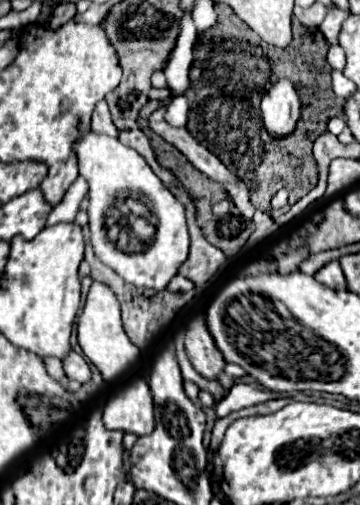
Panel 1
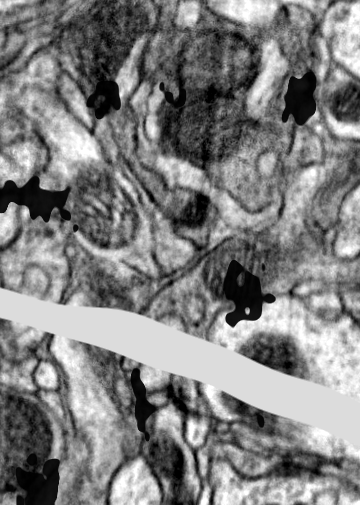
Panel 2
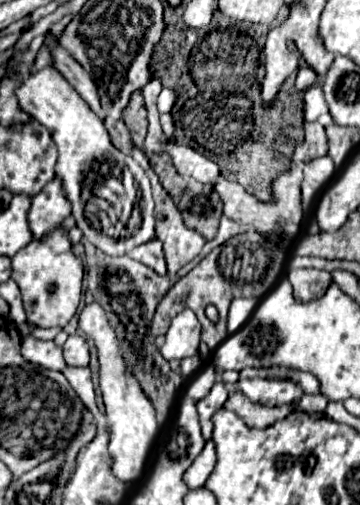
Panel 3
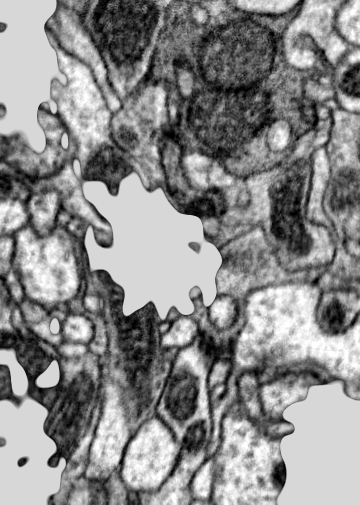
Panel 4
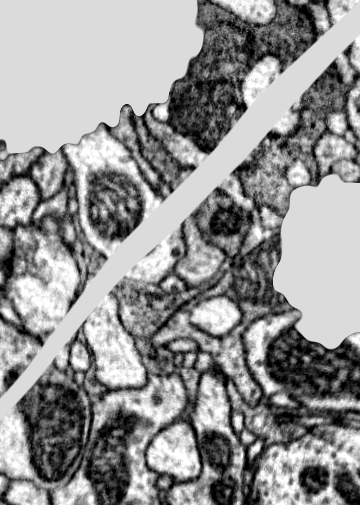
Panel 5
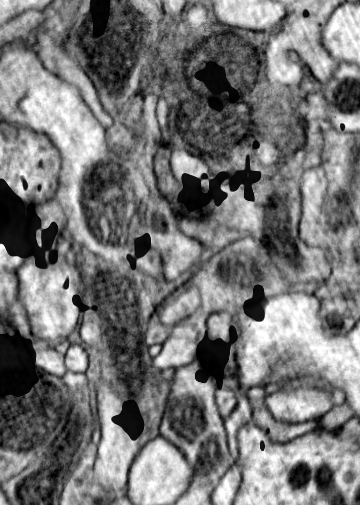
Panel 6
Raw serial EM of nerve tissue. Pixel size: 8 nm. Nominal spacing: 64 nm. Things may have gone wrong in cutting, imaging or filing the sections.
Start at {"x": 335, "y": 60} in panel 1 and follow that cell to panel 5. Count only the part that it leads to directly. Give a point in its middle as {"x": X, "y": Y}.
{"x": 321, "y": 18}

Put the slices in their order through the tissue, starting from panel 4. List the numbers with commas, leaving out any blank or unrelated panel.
4, 6, 3, 2, 5, 1

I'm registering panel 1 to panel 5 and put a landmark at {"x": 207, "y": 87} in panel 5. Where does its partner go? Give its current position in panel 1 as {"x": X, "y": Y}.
{"x": 228, "y": 101}

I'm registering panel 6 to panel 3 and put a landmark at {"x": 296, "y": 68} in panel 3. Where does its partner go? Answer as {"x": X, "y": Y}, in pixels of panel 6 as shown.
{"x": 299, "y": 77}

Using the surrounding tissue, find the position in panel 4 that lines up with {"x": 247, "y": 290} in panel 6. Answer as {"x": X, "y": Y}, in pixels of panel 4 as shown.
{"x": 250, "y": 277}

